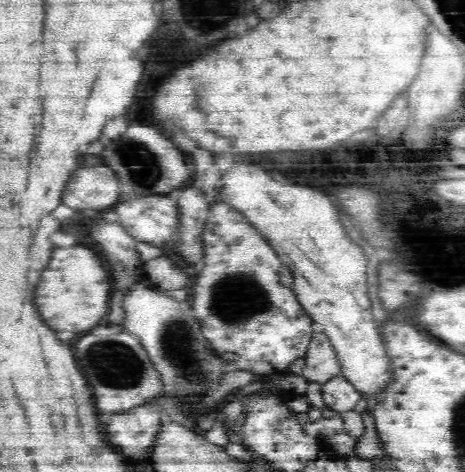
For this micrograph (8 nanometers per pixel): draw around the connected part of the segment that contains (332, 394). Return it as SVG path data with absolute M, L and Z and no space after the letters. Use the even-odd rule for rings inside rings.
M341 372L323 383L322 387L324 404L337 412L355 409L361 398L361 392Z

